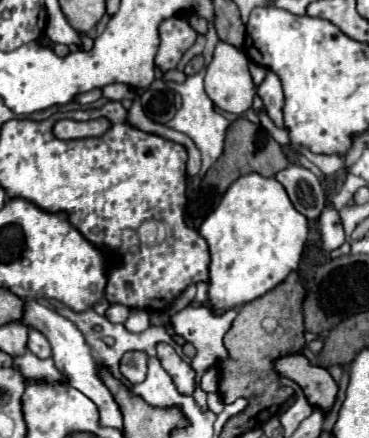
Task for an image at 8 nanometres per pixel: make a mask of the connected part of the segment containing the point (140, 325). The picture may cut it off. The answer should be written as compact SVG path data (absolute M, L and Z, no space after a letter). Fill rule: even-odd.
M135 309L135 317L129 317L124 325L130 333L140 333L150 326L150 315L146 310Z

